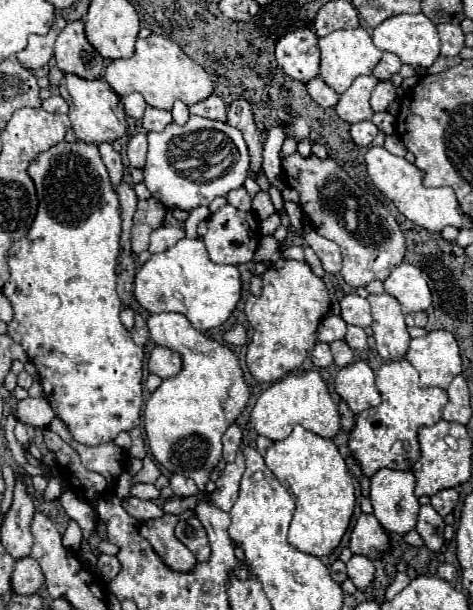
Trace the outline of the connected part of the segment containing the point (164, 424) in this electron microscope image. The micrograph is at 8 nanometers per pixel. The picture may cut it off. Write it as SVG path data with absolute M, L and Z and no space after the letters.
M152 314L146 324L150 338L158 346L178 352L184 360L182 372L174 378L166 378L146 402L144 430L150 452L166 470L172 474L182 472L182 476L190 476L200 492L204 492L210 472L216 468L222 456L220 438L246 408L250 398L249 387L244 382L242 368L232 350L192 328L184 314Z

